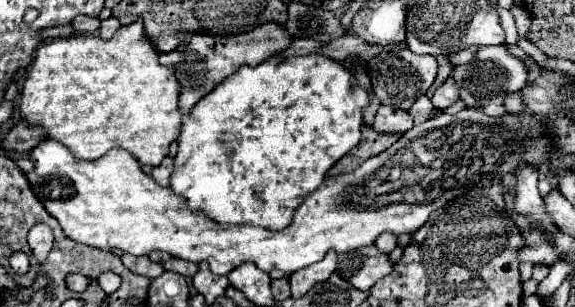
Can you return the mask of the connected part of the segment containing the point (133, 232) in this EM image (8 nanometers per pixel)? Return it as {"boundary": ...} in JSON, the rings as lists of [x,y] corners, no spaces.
{"boundary":[[[463,108],[455,116],[443,112],[401,134],[401,138],[391,148],[369,158],[357,170],[333,176],[323,182],[311,196],[305,198],[305,202],[297,208],[293,222],[283,230],[219,224],[207,218],[205,212],[191,210],[189,204],[171,188],[155,184],[155,180],[141,170],[131,152],[123,148],[113,148],[99,160],[83,162],[73,158],[73,154],[63,144],[55,140],[43,140],[31,150],[35,170],[29,172],[27,178],[35,196],[43,202],[49,214],[59,220],[65,236],[75,242],[103,250],[117,248],[135,256],[149,254],[151,250],[161,250],[175,258],[197,264],[207,260],[211,272],[217,276],[227,276],[243,262],[253,262],[263,272],[277,268],[285,274],[293,274],[313,262],[319,262],[327,250],[343,254],[361,246],[371,246],[383,232],[389,232],[395,238],[403,234],[415,234],[427,222],[433,210],[443,208],[447,202],[455,200],[455,196],[469,192],[471,188],[491,188],[493,180],[503,178],[505,174],[515,174],[515,170],[521,166],[539,168],[541,164],[549,164],[555,152],[555,138],[551,136],[549,126],[541,120],[535,120],[535,114],[507,112],[503,116],[491,118],[481,108]]]}

